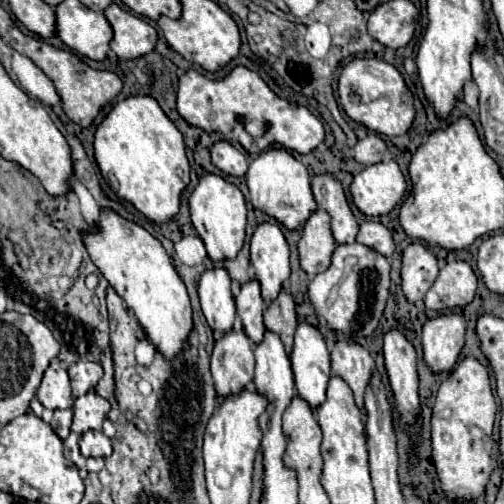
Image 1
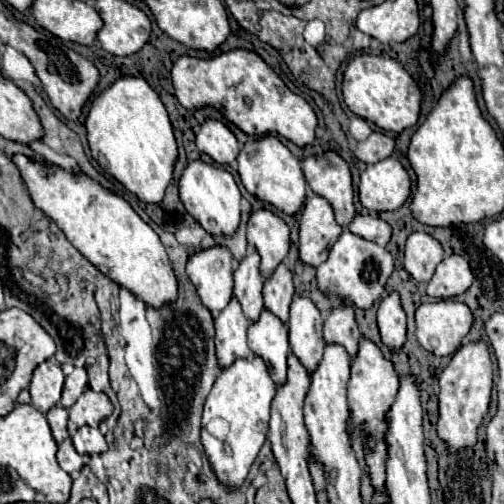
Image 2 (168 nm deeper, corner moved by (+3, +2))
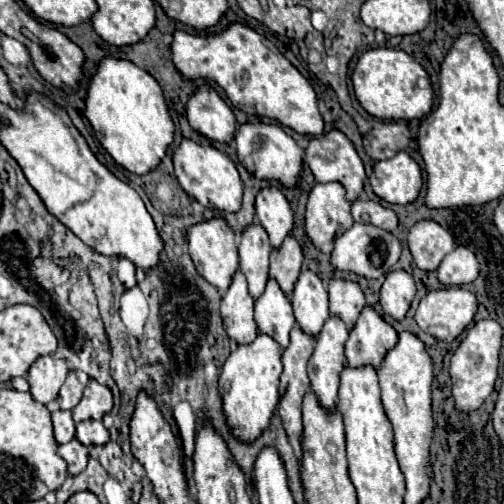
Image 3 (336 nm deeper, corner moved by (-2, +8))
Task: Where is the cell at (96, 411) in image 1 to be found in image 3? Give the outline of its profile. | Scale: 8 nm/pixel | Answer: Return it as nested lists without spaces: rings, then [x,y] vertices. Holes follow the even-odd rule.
[[[90,380],[84,388],[82,400],[72,410],[74,422],[82,422],[82,420],[88,420],[88,418],[102,420],[102,416],[108,414],[112,410],[112,406],[114,406],[114,400],[112,400],[110,388],[98,384],[96,380]]]

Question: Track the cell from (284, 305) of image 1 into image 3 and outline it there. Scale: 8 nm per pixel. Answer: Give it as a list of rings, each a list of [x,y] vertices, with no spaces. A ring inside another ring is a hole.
[[[288,236],[282,242],[282,246],[270,254],[268,276],[278,282],[278,286],[288,298],[292,296],[296,280],[300,276],[300,264],[302,264],[302,248],[294,240],[294,236]]]

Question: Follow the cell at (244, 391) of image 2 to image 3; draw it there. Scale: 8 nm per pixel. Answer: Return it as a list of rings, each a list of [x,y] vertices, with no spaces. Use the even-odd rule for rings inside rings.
[[[258,334],[252,344],[236,346],[234,352],[226,358],[220,380],[218,392],[222,400],[222,412],[226,418],[226,426],[236,440],[256,440],[264,428],[268,428],[268,420],[272,420],[274,410],[278,406],[278,382],[282,372],[282,350],[266,334]]]

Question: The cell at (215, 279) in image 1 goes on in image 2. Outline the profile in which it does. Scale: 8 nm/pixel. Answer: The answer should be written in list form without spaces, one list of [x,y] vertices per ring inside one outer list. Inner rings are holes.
[[[211,246],[199,250],[189,256],[185,270],[201,302],[217,316],[233,296],[233,256],[229,248]]]

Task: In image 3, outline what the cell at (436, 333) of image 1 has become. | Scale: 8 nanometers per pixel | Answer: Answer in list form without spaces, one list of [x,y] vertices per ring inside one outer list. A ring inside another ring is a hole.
[[[444,288],[428,292],[416,310],[416,324],[430,336],[452,342],[474,320],[478,302],[464,288]]]

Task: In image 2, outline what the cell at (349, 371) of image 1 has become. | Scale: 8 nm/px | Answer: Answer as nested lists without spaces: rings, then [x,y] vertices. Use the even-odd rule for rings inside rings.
[[[347,304],[347,306],[333,308],[325,318],[323,336],[327,342],[339,342],[341,346],[345,346],[349,356],[355,354],[355,350],[359,348],[361,332],[359,332],[357,322],[355,322],[353,306]]]

